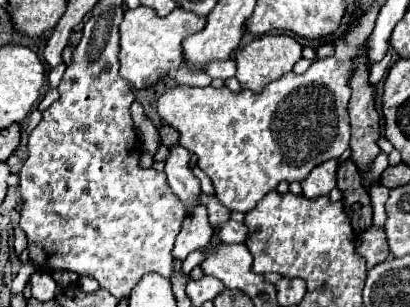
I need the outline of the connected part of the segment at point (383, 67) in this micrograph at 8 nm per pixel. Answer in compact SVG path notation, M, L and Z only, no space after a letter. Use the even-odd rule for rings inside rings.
M389 46L385 58L371 66L369 71L369 82L371 82L371 85L375 86L385 76L390 67L392 56L393 50Z

